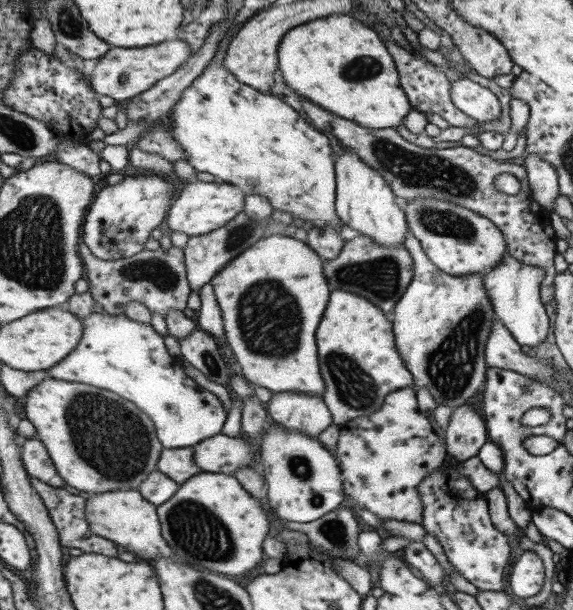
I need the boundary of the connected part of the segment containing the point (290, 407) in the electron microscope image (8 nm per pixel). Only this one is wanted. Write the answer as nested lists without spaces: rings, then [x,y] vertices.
[[[301,391],[276,392],[266,405],[270,420],[312,437],[318,437],[334,423],[324,398],[317,395]]]

